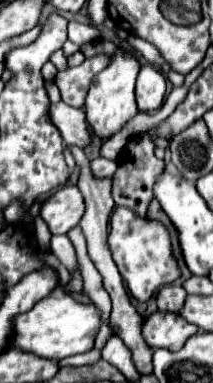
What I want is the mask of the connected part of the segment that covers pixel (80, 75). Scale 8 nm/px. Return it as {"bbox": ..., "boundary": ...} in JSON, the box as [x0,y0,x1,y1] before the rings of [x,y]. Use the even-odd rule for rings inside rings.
{"bbox":[56,54,110,108],"boundary":[[[96,54],[92,58],[86,58],[80,66],[76,68],[68,68],[58,72],[56,76],[56,86],[60,88],[62,100],[70,106],[80,108],[85,103],[90,82],[94,80],[94,76],[104,70],[110,64],[110,54]]]}

